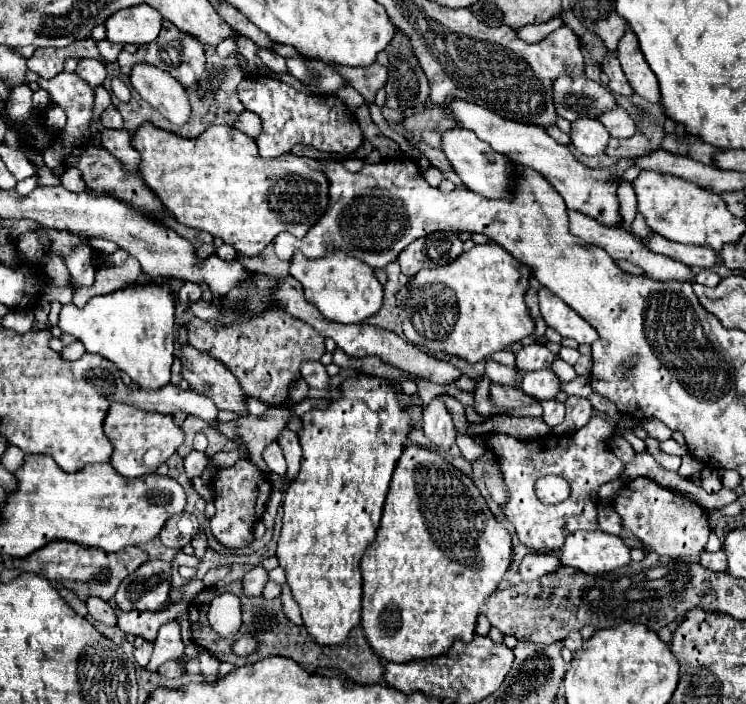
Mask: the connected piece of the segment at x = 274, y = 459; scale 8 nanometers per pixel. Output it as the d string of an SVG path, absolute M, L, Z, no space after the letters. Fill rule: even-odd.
M277 441L265 451L265 463L269 465L269 469L273 473L279 473L279 475L287 473L287 463L285 463L285 457L283 457L283 449Z

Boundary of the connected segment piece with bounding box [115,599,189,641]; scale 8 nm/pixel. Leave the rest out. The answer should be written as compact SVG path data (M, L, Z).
M182 599L175 604L155 611L155 613L143 613L143 611L123 611L119 607L115 607L115 615L117 615L117 627L121 631L125 631L127 635L141 635L149 641L155 641L157 631L163 623L175 619L178 615L188 613L189 603Z

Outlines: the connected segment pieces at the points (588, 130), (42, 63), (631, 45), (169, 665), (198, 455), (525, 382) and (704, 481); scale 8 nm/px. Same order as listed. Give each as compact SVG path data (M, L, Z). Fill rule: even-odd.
M579 119L571 123L571 143L583 155L603 155L611 135L599 119Z
M37 47L33 57L27 59L27 67L29 71L45 77L45 79L51 79L55 75L59 75L63 71L63 65L51 65L51 63L63 63L67 59L67 51L65 49L55 49L55 57L51 57L51 51L53 49L43 49L43 47Z
M627 29L625 35L619 41L617 59L621 61L621 67L623 67L625 75L627 75L633 91L637 95L641 95L643 99L647 99L649 103L661 103L657 77L651 71L651 67L647 65L643 53L639 49L637 37L635 37L635 33L631 29Z
M171 659L171 661L167 661L167 663L163 663L163 665L159 667L159 673L165 675L165 677L169 677L169 679L175 679L175 677L179 677L179 675L185 673L185 667L183 667L179 661Z
M191 451L189 455L183 457L183 465L187 469L189 479L193 479L193 477L197 477L197 475L203 473L203 469L207 465L207 455L201 453L201 451Z
M543 369L543 371L533 371L533 373L525 373L521 379L521 389L523 393L543 401L543 399L553 399L559 393L559 379L551 369Z
M703 467L701 469L701 487L707 493L717 493L723 487L721 481L719 481L719 471L711 469L711 467Z

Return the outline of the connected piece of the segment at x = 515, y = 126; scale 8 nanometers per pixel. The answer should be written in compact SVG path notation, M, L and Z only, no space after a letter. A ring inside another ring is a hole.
M453 97L443 105L443 111L453 117L457 127L471 129L479 139L489 143L497 153L503 153L511 161L539 171L555 187L555 191L565 199L567 209L587 213L587 215L595 217L597 221L611 225L611 227L619 225L621 215L619 215L619 201L617 201L617 193L615 193L617 179L611 175L609 169L605 169L605 167L591 169L591 167L579 163L565 145L559 145L553 137L549 137L545 129L509 121L477 103L469 103L459 97Z

